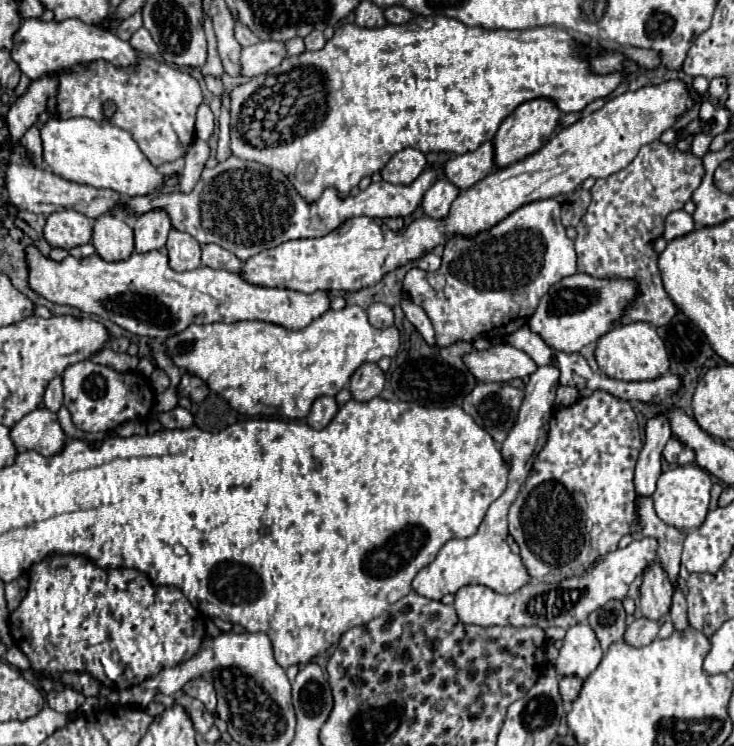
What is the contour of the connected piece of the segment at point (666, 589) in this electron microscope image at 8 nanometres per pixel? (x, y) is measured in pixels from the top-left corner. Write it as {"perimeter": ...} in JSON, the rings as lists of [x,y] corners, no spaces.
{"perimeter":[[[652,564],[640,586],[640,610],[648,620],[662,620],[672,602],[672,584],[658,564]]]}

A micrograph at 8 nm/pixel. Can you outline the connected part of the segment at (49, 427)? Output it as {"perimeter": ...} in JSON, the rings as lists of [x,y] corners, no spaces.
{"perimeter":[[[36,408],[16,422],[10,428],[10,438],[20,452],[34,450],[42,456],[58,454],[66,444],[66,436],[58,424],[56,414],[46,408]]]}

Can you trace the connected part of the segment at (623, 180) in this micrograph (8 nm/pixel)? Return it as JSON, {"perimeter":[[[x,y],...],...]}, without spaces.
{"perimeter":[[[660,140],[642,146],[638,156],[620,172],[596,180],[592,186],[592,202],[582,222],[578,224],[576,254],[578,272],[606,278],[636,278],[640,282],[642,296],[632,302],[624,312],[622,324],[628,322],[650,322],[654,326],[666,326],[674,314],[676,306],[668,298],[658,270],[658,254],[652,250],[652,240],[660,238],[664,232],[664,218],[672,210],[680,210],[700,186],[704,176],[702,160],[692,152],[680,152],[676,146],[668,148]]]}

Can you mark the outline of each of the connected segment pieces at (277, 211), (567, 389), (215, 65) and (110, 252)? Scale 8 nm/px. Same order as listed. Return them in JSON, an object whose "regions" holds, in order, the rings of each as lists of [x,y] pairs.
{"regions":[[[[230,156],[226,162],[216,164],[214,168],[206,168],[202,172],[202,178],[198,180],[196,188],[190,194],[182,194],[182,192],[162,192],[154,198],[150,196],[134,196],[128,198],[128,212],[126,214],[144,214],[148,210],[154,208],[164,208],[172,220],[172,226],[176,230],[188,232],[190,236],[194,236],[200,244],[218,244],[222,248],[226,248],[228,252],[236,254],[240,260],[248,260],[250,256],[266,250],[266,248],[274,248],[286,240],[294,240],[294,238],[320,238],[326,236],[328,232],[336,230],[340,224],[344,224],[346,220],[354,218],[354,216],[370,216],[370,218],[396,218],[396,216],[410,216],[412,212],[416,212],[420,208],[420,198],[424,198],[424,192],[428,190],[428,186],[432,186],[432,182],[436,182],[438,174],[444,170],[444,160],[446,156],[440,160],[438,168],[428,164],[428,170],[424,170],[412,184],[408,186],[394,186],[390,182],[372,182],[366,190],[362,190],[358,196],[348,196],[344,200],[338,200],[334,190],[324,190],[322,198],[318,202],[306,202],[292,186],[292,182],[280,172],[280,170],[272,170],[266,168],[258,162],[248,162],[248,160],[240,160],[236,156]]],[[[558,386],[556,390],[556,400],[554,400],[554,406],[556,408],[564,408],[564,406],[570,406],[572,402],[578,400],[578,390],[572,388],[572,386]]],[[[208,16],[204,18],[204,30],[206,30],[206,36],[208,36],[208,60],[202,66],[202,74],[212,74],[212,76],[220,78],[224,74],[224,68],[222,68],[222,62],[220,62],[220,56],[218,56],[218,50],[216,50],[216,36],[214,36],[212,22],[210,22]]],[[[102,214],[96,218],[92,244],[98,256],[106,262],[126,260],[134,252],[134,232],[124,218]]]]}

